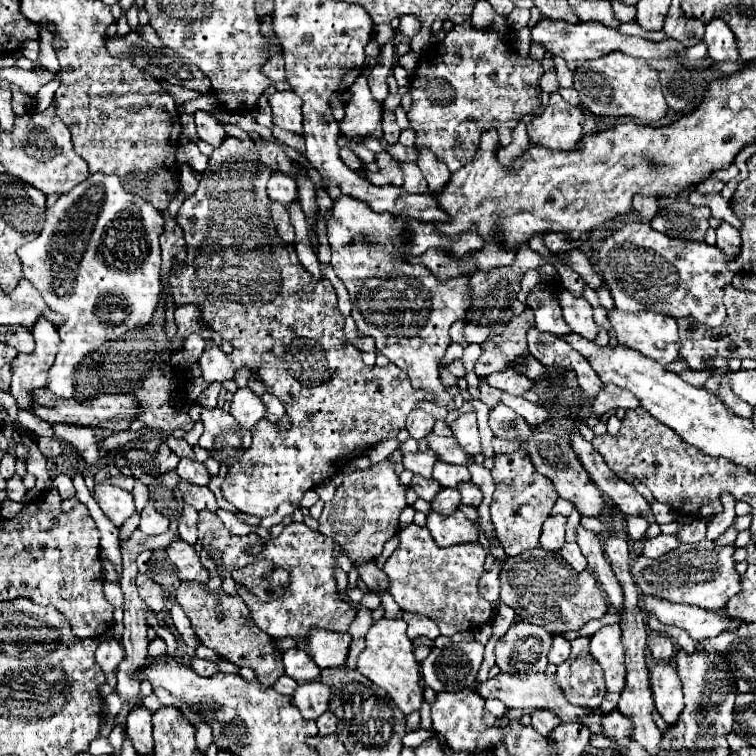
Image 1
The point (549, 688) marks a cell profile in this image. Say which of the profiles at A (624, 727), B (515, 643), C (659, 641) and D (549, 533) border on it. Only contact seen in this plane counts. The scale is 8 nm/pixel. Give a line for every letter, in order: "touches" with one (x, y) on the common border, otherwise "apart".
A: touches (602, 723)
B: touches (522, 673)
C: apart
D: apart

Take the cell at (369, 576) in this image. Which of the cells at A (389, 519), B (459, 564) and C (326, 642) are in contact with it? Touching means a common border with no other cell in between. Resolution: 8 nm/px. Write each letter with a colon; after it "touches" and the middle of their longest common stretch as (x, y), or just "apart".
A: touches (363, 561)
B: touches (387, 578)
C: apart

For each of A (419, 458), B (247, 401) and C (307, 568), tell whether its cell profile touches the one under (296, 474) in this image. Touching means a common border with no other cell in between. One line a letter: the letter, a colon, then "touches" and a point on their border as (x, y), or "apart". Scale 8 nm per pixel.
A: apart
B: touches (258, 422)
C: apart

